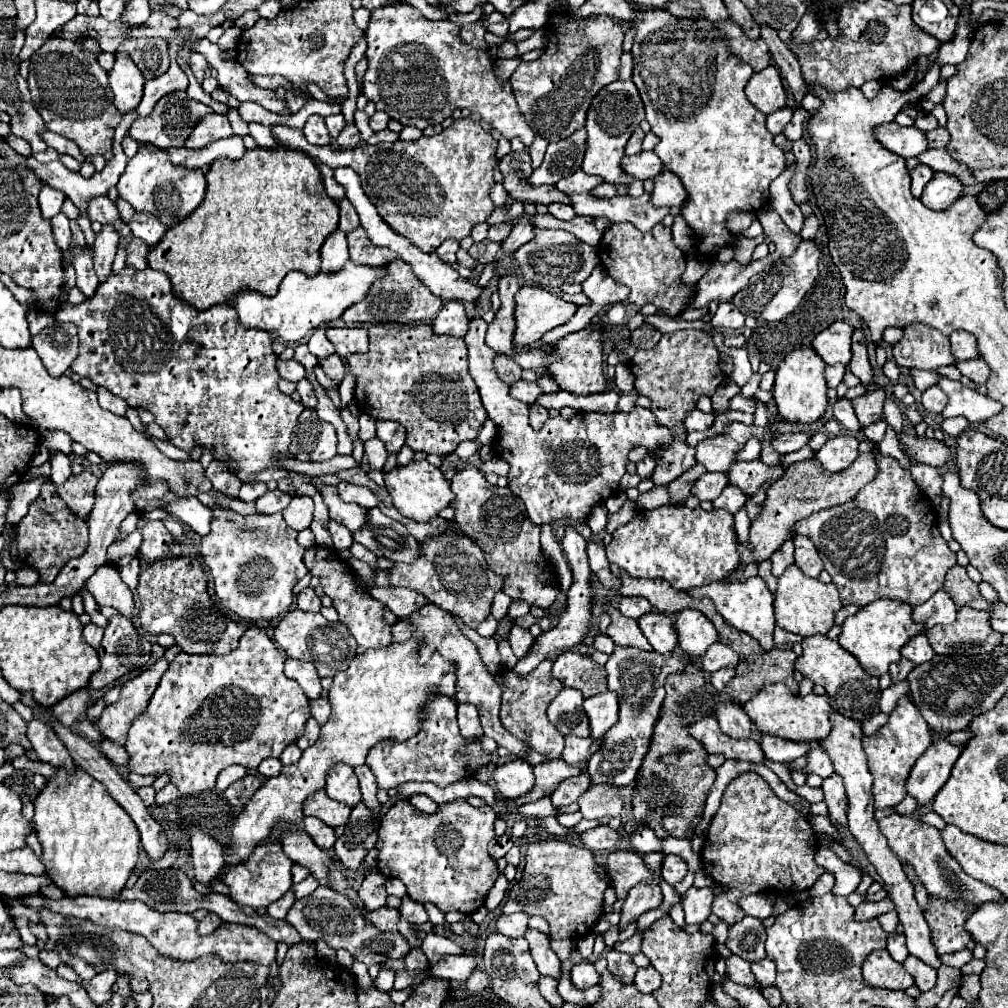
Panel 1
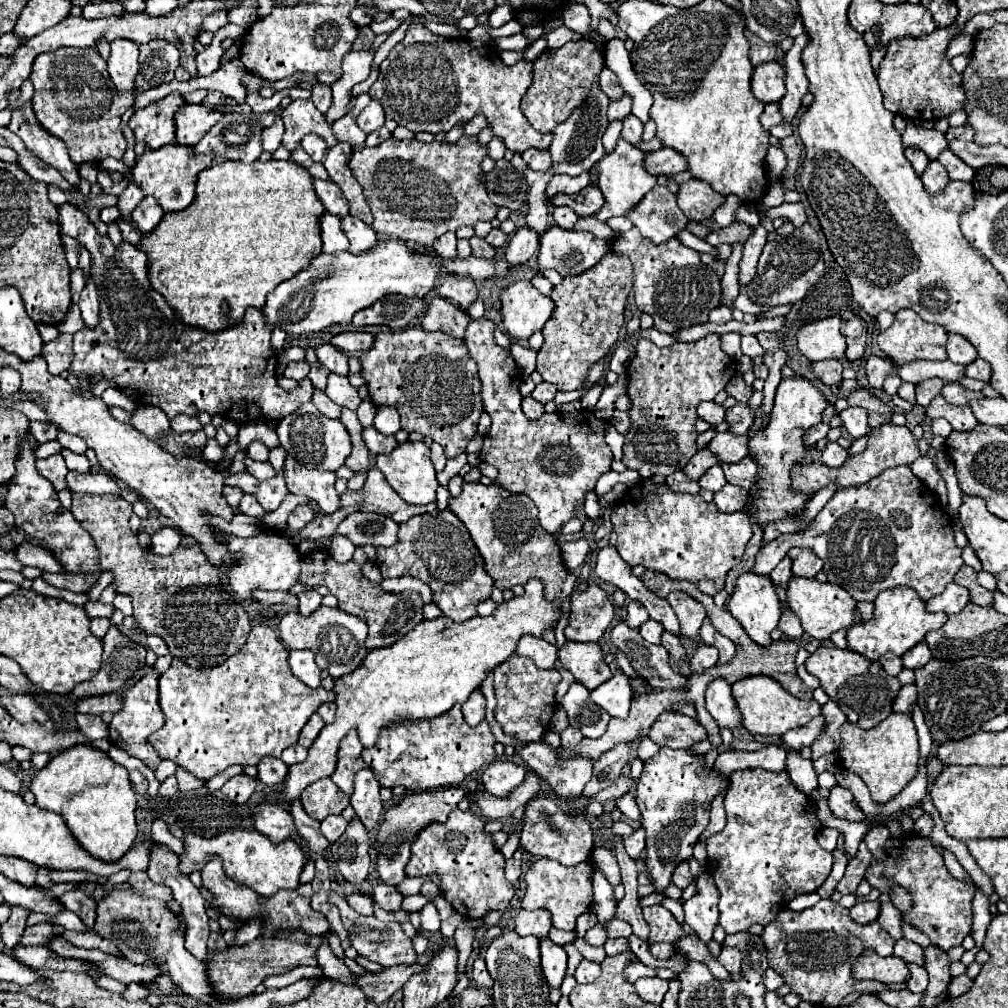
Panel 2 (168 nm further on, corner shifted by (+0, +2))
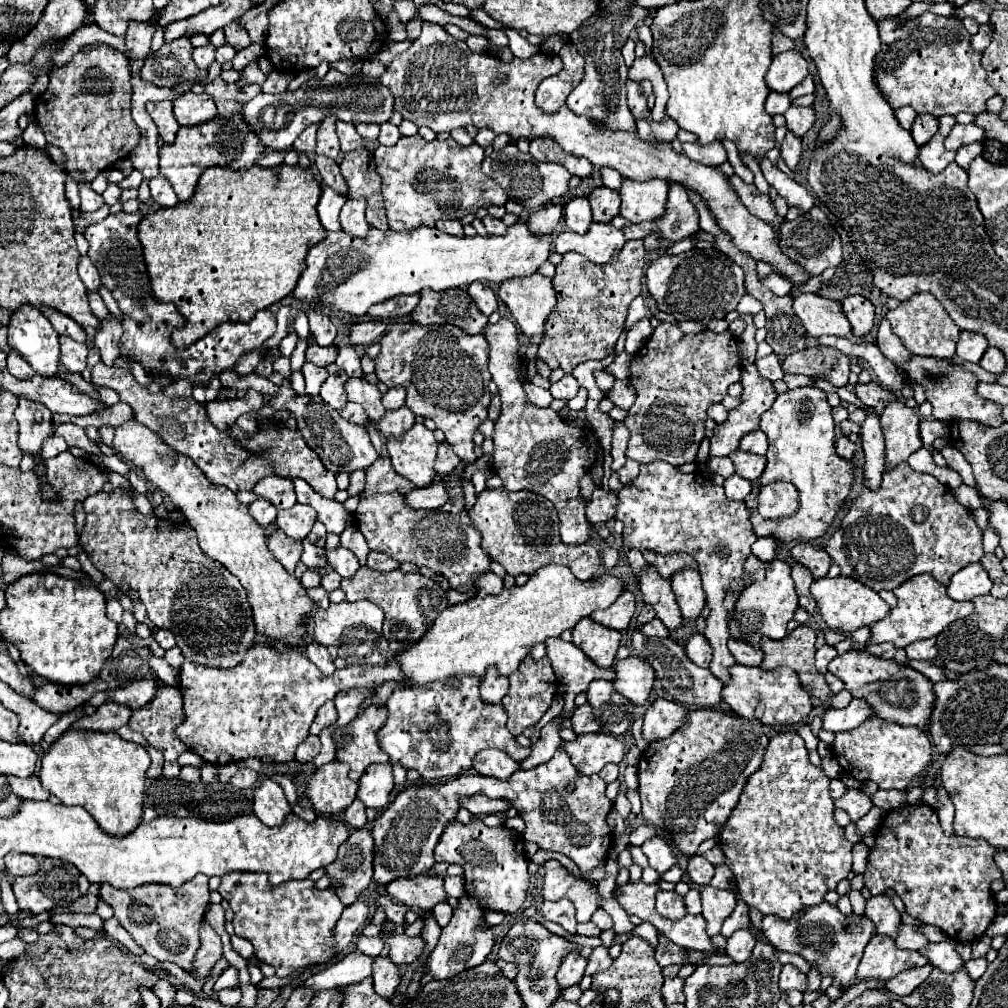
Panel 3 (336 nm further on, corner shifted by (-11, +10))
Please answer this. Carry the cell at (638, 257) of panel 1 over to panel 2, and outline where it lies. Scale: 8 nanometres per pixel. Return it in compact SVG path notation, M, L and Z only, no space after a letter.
M631 228L629 232L615 236L611 246L617 254L631 260L635 270L633 296L637 308L653 316L657 330L673 334L695 324L705 324L709 312L721 304L721 276L699 260L699 252L683 246L679 240L655 246L651 240L645 240L637 228Z

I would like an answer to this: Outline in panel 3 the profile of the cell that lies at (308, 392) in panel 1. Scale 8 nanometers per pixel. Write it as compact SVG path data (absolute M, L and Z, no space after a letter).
M348 402L348 404L340 410L340 414L342 414L346 420L352 420L352 422L356 422L356 424L366 424L366 420L368 420L364 408L362 408L360 404L356 404L356 402Z

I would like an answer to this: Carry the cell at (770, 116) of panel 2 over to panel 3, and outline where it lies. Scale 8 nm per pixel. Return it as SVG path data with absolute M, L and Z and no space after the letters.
M770 92L768 100L766 100L766 112L768 112L770 116L776 116L776 114L784 114L788 106L790 106L790 96L788 96L788 94Z

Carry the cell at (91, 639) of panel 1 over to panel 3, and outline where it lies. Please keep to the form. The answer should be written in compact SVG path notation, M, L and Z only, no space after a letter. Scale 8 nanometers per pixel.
M110 598L108 600L108 604L106 604L106 614L108 614L108 618L110 620L114 620L114 622L122 622L122 606L120 606L120 602L116 600L116 598Z

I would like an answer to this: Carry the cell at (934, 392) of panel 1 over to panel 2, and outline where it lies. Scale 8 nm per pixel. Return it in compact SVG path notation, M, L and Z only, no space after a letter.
M945 384L943 386L943 398L949 402L949 404L967 404L971 400L979 400L979 398L985 398L981 392L971 392L967 388L963 388L961 384Z

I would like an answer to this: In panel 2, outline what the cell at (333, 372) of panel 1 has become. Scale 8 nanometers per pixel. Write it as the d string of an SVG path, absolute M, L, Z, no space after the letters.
M329 374L329 384L327 384L327 396L339 404L345 406L349 410L357 410L361 404L359 392L349 384L347 378L337 376L337 374Z

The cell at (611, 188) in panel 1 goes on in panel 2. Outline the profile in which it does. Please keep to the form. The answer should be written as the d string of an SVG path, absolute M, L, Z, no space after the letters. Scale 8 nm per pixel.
M587 186L583 188L583 192L575 194L575 196L567 196L567 194L557 194L551 200L555 206L569 206L571 210L577 212L577 216L593 216L595 212L599 212L599 208L603 208L603 194L599 192L597 186Z

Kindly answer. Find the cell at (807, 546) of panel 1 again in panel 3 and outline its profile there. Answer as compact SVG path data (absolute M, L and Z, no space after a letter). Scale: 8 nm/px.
M798 542L796 546L792 546L792 558L800 564L804 564L814 578L822 578L826 576L832 560L826 554L824 548L812 544L812 542Z

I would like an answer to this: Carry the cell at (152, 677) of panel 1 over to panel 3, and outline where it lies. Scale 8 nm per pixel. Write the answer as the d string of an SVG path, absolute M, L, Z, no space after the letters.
M158 680L158 692L156 692L156 696L150 700L150 704L134 710L132 716L130 716L130 722L128 722L128 726L134 732L140 732L146 738L148 746L154 746L154 748L162 750L162 754L164 754L164 776L166 778L176 778L178 776L180 766L178 766L176 758L186 750L186 746L180 740L174 738L174 728L182 722L182 716L184 716L182 694L178 692L176 686L168 686L162 680Z

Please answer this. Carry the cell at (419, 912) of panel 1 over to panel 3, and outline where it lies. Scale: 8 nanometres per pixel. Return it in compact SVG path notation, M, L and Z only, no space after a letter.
M442 902L442 904L436 904L432 908L432 914L434 914L434 920L444 928L450 920L452 920L452 906L448 902Z

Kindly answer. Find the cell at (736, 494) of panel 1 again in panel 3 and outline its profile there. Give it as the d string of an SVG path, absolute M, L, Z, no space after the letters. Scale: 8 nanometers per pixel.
M732 474L724 482L724 490L726 490L726 496L730 500L744 500L750 494L750 490L752 490L752 482L746 480L746 478L740 478L738 474Z

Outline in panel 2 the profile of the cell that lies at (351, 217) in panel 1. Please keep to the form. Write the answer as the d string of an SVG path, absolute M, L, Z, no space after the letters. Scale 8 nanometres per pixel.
M315 178L313 180L313 188L319 196L319 200L323 202L325 210L343 218L349 214L349 206L347 206L347 200L343 196L343 192L339 190L339 186L333 182L333 180L321 180L321 178Z

